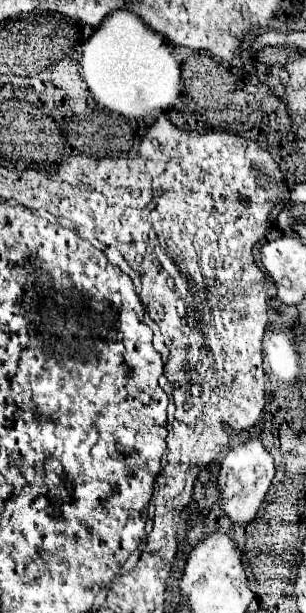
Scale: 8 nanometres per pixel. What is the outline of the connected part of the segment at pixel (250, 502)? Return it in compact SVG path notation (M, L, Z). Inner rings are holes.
M247 439L241 445L231 447L227 457L221 461L221 473L217 477L217 489L221 493L221 509L235 523L249 523L255 519L259 505L265 499L265 493L275 477L273 455L265 449L261 439Z

